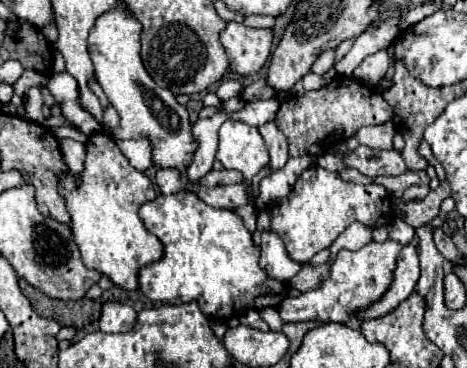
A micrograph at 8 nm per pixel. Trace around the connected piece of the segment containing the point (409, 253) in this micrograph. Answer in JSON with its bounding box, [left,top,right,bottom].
[357,244,419,320]

